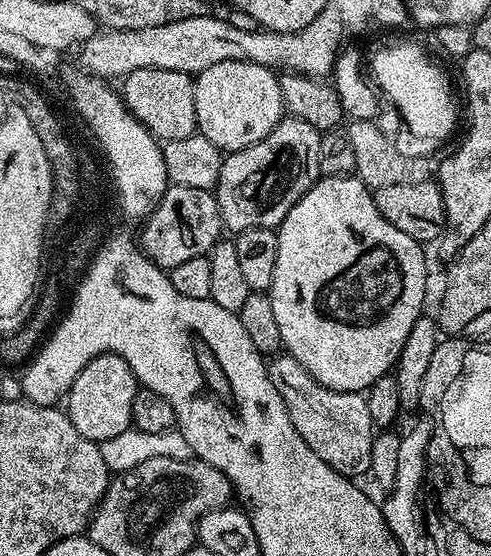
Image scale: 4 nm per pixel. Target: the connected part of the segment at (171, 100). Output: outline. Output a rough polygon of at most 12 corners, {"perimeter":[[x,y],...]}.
{"perimeter":[[132,71],[120,96],[159,142],[198,132],[194,77]]}

